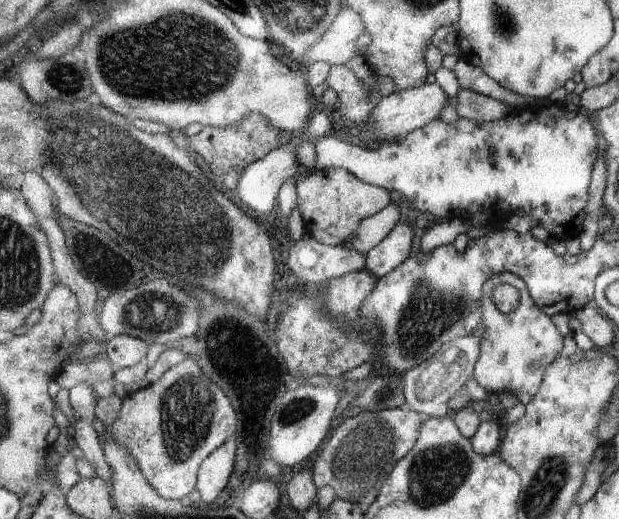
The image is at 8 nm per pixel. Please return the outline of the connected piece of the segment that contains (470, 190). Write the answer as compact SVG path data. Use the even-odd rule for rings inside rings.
M548 101L513 110L509 112L505 118L499 118L499 120L493 120L493 122L477 123L473 122L473 120L458 117L455 122L444 123L439 118L435 118L435 120L429 120L427 124L423 124L421 128L407 132L403 138L399 138L395 143L380 143L375 150L367 150L366 147L364 150L363 147L342 142L341 140L328 136L326 131L315 140L312 140L312 143L316 170L329 170L331 168L343 169L355 176L355 178L361 180L361 182L379 186L388 191L397 190L397 192L401 192L406 198L406 202L414 211L413 216L417 216L423 212L429 212L429 214L437 218L470 221L471 216L475 216L475 214L484 214L488 217L488 221L490 221L493 227L503 229L505 229L505 223L512 215L529 216L531 220L535 219L537 221L537 227L543 227L550 234L551 238L562 241L581 232L582 227L580 224L583 222L583 218L585 218L585 206L587 206L591 168L593 168L595 156L598 154L597 134L594 123L577 111L568 111L562 103L552 103Z

